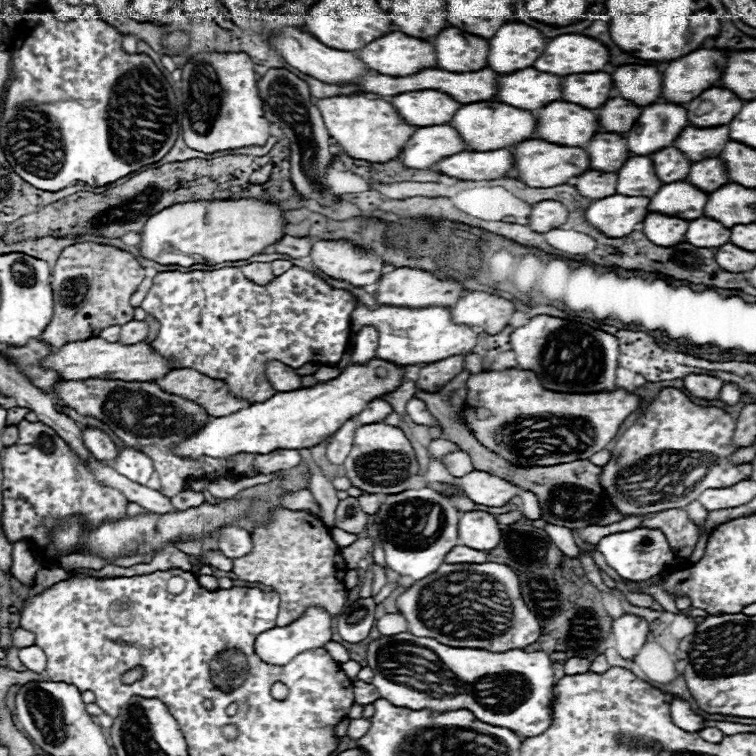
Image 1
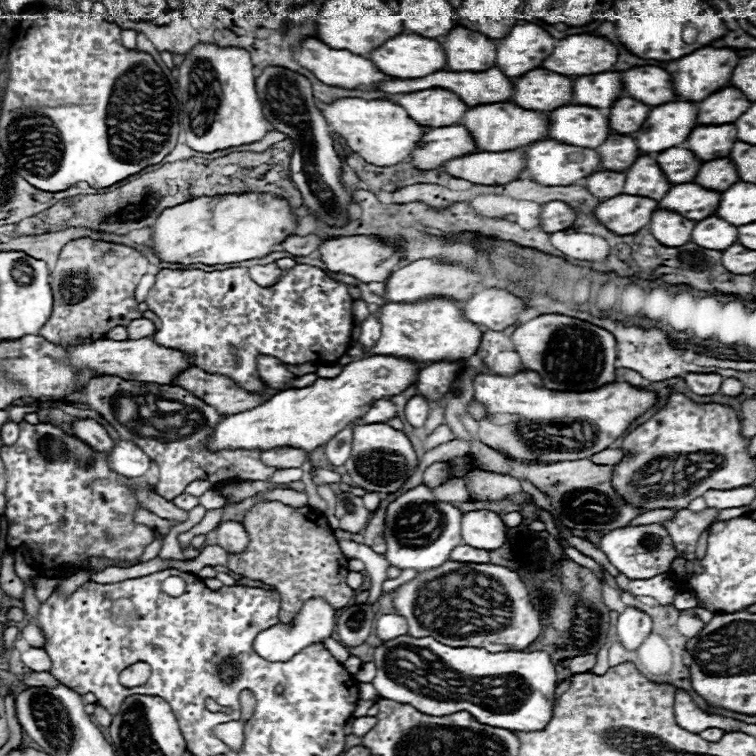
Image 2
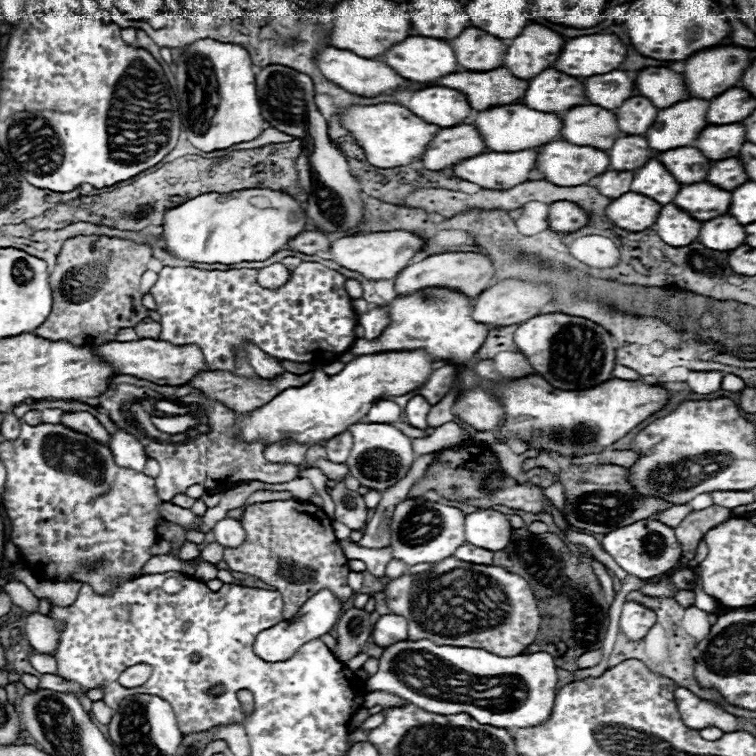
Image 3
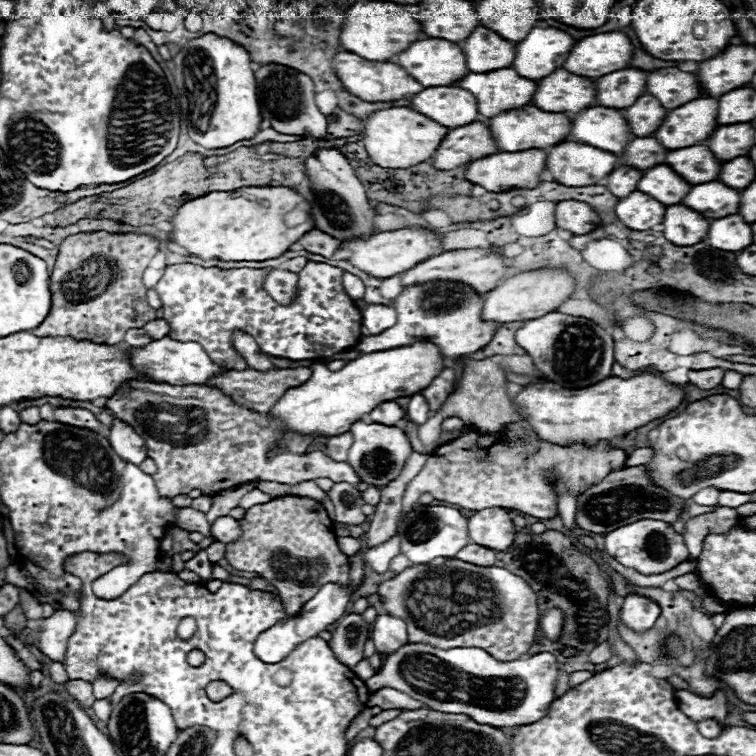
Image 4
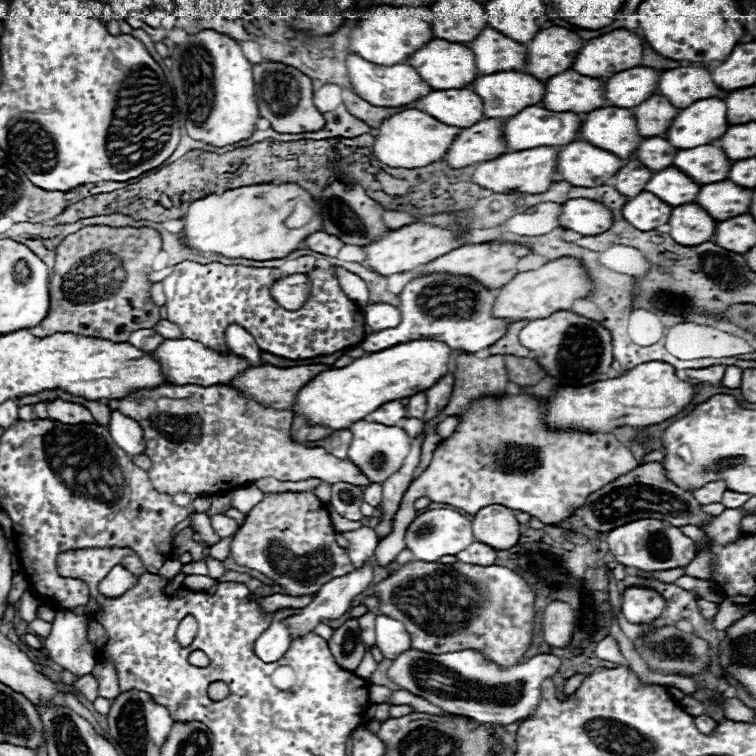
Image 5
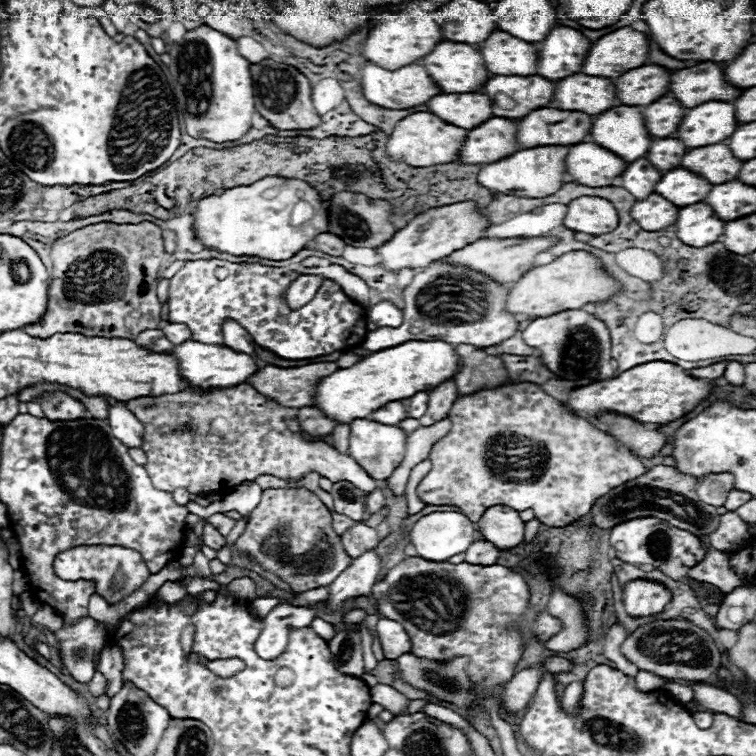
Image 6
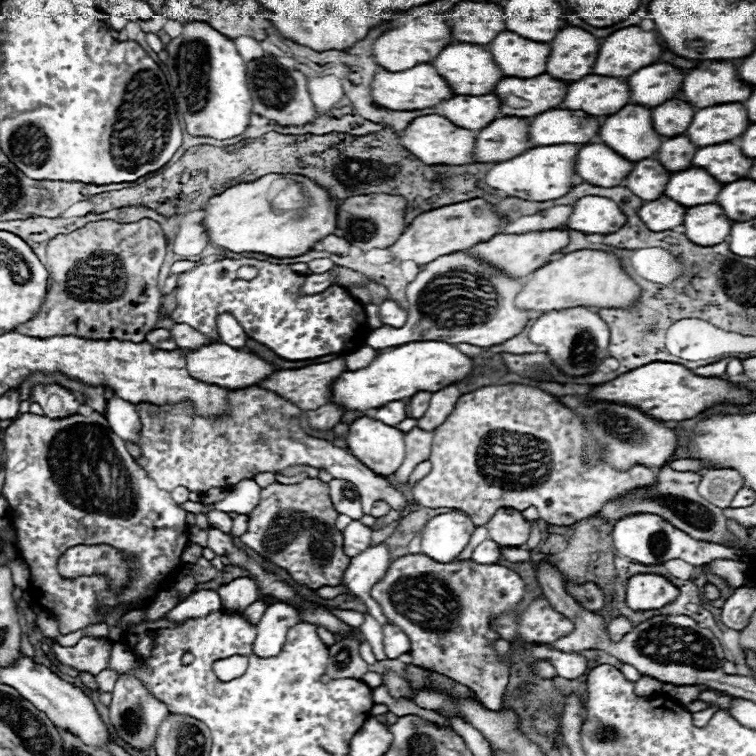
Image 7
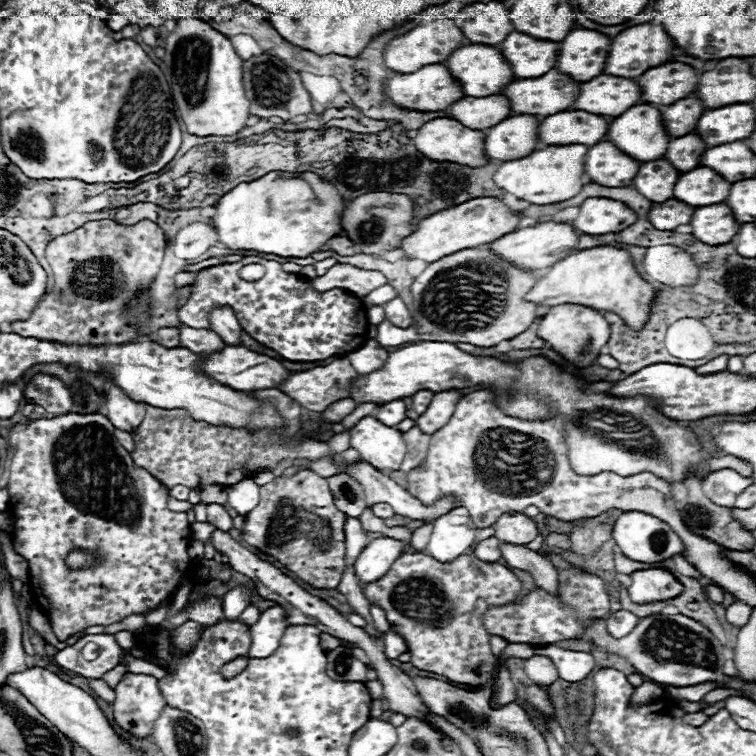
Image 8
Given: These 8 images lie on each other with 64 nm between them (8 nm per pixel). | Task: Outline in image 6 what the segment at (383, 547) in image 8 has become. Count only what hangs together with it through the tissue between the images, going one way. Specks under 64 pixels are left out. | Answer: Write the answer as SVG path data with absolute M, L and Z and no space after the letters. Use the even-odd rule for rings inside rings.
M368 550L368 552L364 552L362 556L354 558L352 564L350 564L350 568L346 568L346 572L342 572L342 574L336 578L336 582L328 586L328 588L330 588L330 600L326 600L326 602L336 608L336 606L340 606L344 600L348 600L350 596L366 596L372 604L376 604L374 598L372 598L372 586L378 582L380 568L382 568L382 556L380 556L376 550Z

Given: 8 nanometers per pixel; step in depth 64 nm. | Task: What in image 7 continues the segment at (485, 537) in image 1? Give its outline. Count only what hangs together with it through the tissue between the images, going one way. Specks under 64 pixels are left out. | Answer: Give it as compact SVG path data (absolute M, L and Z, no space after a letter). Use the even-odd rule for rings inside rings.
M500 508L486 524L488 538L498 542L502 548L522 546L530 536L530 522L512 508Z

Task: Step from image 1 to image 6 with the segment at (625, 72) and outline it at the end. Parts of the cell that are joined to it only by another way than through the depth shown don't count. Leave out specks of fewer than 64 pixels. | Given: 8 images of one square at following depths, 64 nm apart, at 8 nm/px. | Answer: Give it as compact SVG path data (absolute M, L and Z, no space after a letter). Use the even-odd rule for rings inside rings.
M704 62L692 68L676 70L672 74L670 94L686 108L704 104L706 100L732 102L742 94L742 88L734 88L724 78L724 66L716 62Z

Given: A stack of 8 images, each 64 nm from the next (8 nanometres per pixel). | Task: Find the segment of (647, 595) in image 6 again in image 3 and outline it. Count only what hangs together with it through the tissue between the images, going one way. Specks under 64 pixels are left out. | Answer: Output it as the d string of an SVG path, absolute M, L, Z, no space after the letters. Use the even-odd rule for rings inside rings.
M624 602L622 616L620 616L620 630L630 640L642 640L648 630L656 622L656 612L638 604L638 602Z

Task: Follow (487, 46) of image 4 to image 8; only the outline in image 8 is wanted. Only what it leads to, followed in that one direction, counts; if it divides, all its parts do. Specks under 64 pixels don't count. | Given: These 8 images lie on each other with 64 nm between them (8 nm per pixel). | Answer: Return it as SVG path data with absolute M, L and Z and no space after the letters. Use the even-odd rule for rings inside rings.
M512 32L500 44L504 58L510 62L518 78L538 78L550 72L556 64L558 48L558 42L538 40L520 32Z

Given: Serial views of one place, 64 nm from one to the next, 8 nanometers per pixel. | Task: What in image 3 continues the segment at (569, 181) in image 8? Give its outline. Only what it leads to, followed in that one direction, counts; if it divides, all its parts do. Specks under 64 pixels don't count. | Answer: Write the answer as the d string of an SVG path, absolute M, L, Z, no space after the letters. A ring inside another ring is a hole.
M532 148L520 152L486 152L466 158L452 168L462 180L474 182L486 190L498 190L522 184L522 180L530 180L536 160L538 152Z

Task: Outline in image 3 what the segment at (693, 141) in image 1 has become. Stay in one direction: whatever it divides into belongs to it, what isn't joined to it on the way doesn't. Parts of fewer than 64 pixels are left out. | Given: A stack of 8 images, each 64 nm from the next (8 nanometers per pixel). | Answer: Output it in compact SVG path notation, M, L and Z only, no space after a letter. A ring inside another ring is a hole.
M722 124L704 128L694 146L702 150L702 154L710 160L726 160L738 156L744 142L746 128L742 124Z

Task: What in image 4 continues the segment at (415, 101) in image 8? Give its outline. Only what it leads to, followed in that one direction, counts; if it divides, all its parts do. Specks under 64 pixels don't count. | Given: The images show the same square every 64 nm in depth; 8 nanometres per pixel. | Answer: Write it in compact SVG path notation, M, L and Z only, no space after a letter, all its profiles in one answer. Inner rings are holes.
M340 52L334 58L334 68L338 78L342 80L344 88L366 100L366 102L394 102L394 100L404 100L406 96L416 96L418 92L422 92L422 84L418 80L414 80L402 66L392 64L392 62L370 62L360 58L358 54L352 52Z

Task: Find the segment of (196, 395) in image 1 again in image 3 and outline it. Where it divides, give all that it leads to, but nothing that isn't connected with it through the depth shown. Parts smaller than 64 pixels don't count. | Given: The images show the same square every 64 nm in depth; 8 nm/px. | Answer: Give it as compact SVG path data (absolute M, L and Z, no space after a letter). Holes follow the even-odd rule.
M202 372L200 376L196 376L194 380L190 380L190 386L202 390L206 396L226 404L228 408L236 410L236 412L254 412L258 408L262 408L264 404L268 404L274 396L278 396L280 392L284 392L286 388L298 388L298 386L304 386L306 382L312 380L312 372L306 372L306 374L292 374L292 372L282 372L274 378L260 378L260 376L250 376L250 378L244 378L244 376L236 376L232 372Z

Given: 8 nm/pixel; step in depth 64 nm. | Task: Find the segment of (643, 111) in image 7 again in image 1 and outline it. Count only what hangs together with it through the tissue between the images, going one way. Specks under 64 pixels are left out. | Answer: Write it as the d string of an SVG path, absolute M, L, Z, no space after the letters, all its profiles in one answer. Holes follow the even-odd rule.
M552 102L534 112L538 118L536 138L562 146L584 146L602 132L594 110L570 102Z

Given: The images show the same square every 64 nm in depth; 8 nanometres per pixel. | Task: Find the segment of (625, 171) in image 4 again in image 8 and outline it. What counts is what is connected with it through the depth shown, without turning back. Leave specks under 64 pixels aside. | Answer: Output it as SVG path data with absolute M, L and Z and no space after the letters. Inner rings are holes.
M668 160L642 162L632 186L652 202L666 202L674 198L674 186L680 172Z

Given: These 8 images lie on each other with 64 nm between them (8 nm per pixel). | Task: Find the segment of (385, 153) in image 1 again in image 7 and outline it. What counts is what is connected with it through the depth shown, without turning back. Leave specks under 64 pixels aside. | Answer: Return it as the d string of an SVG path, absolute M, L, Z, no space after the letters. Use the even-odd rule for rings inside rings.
M432 114L432 116L420 116L416 118L400 136L402 146L406 146L418 160L424 164L472 164L474 160L474 144L476 144L474 130L460 128L446 120L444 116Z

